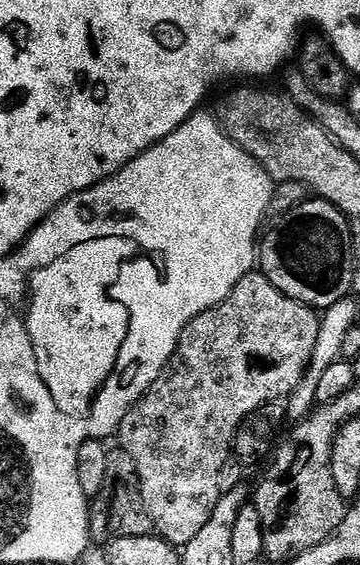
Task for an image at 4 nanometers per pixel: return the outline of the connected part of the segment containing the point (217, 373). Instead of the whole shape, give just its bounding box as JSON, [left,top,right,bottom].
[117,273,320,549]

